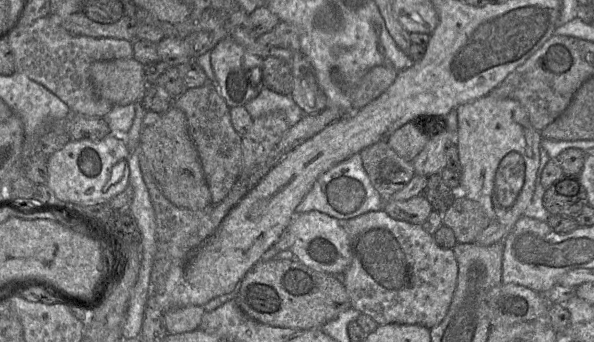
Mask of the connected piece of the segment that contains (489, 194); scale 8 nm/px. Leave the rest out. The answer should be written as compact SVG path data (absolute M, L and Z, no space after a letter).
M488 94L456 109L460 192L479 203L491 222L500 223L509 232L523 216L534 193L540 164L541 132L533 127L522 105L513 99Z

